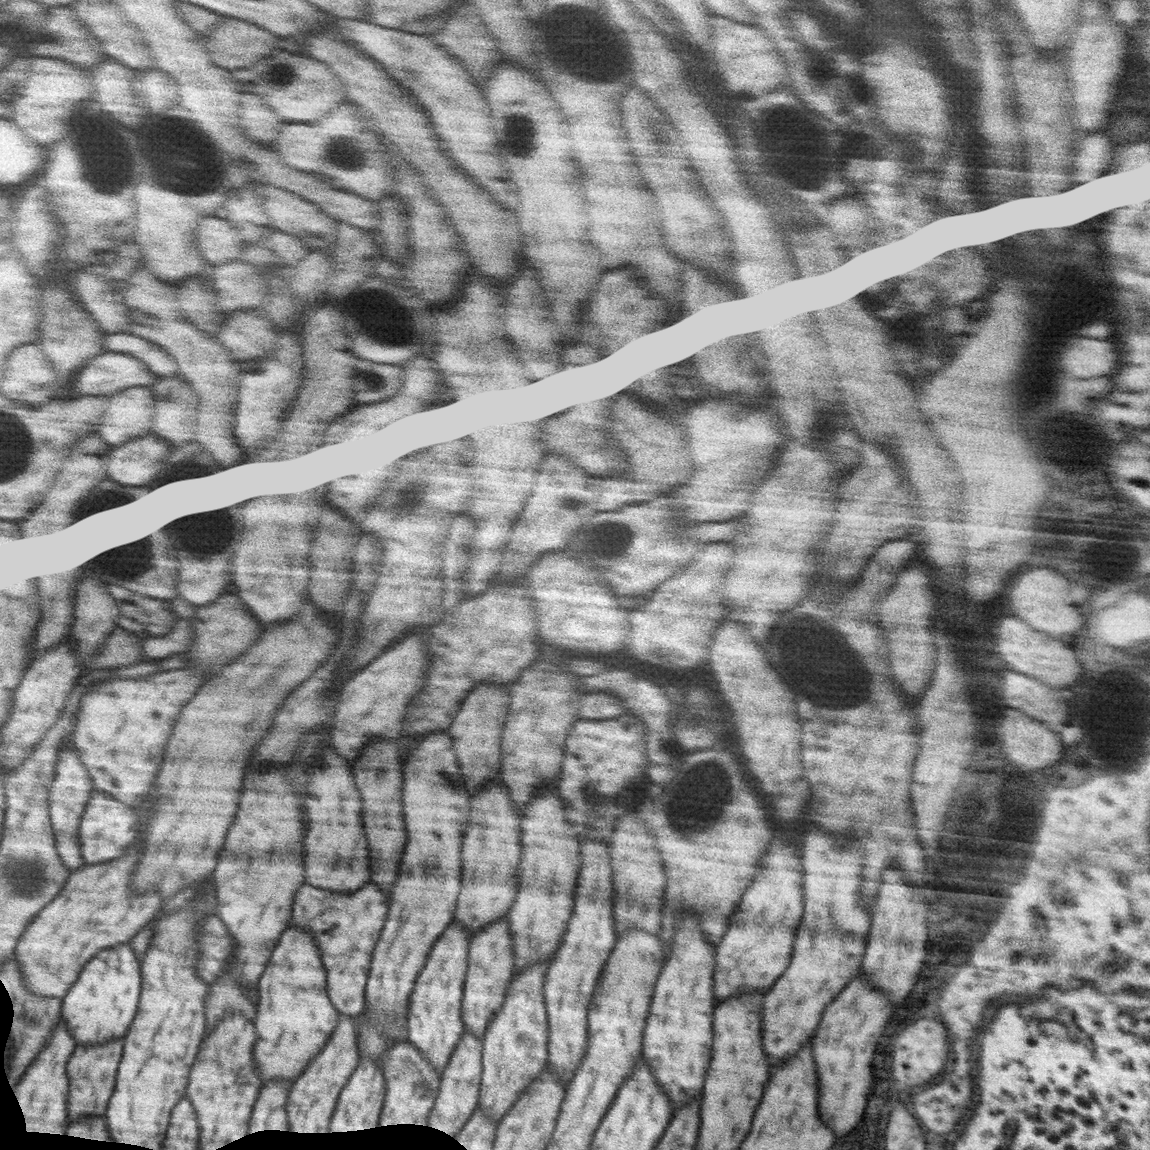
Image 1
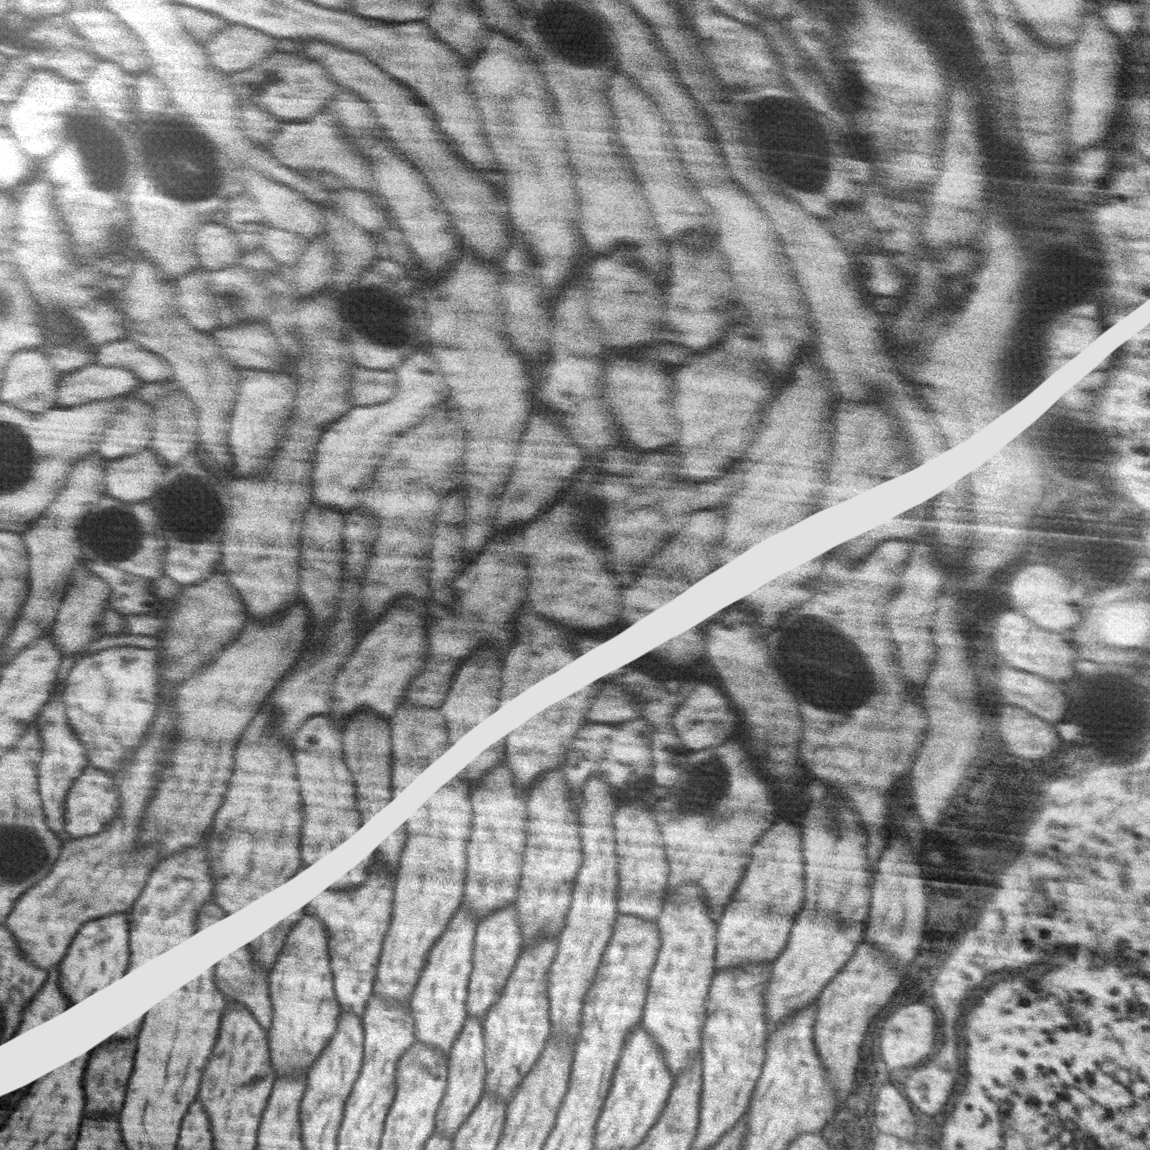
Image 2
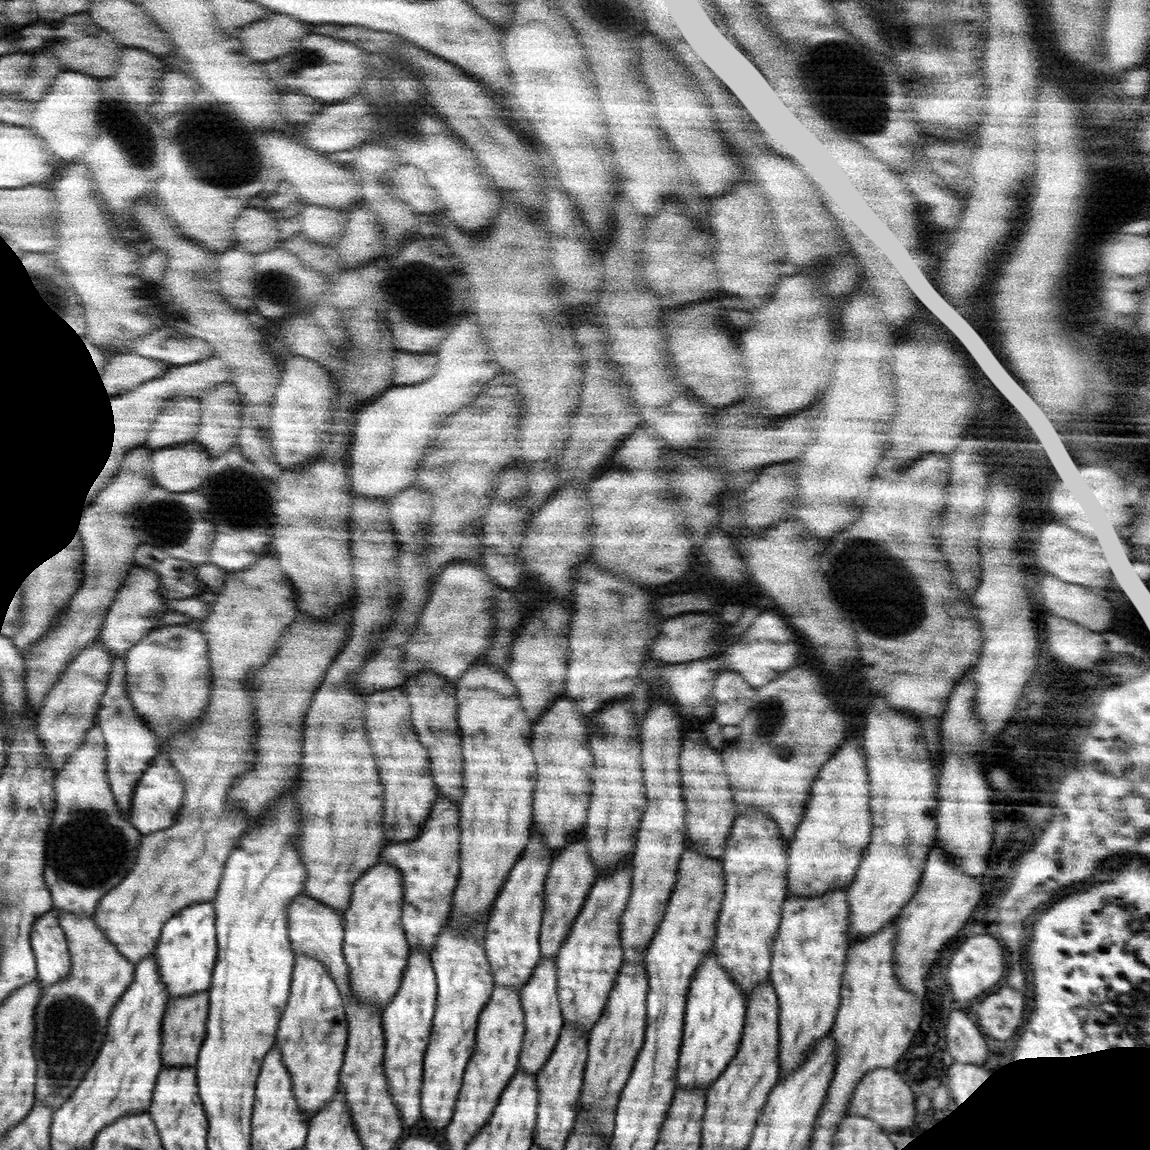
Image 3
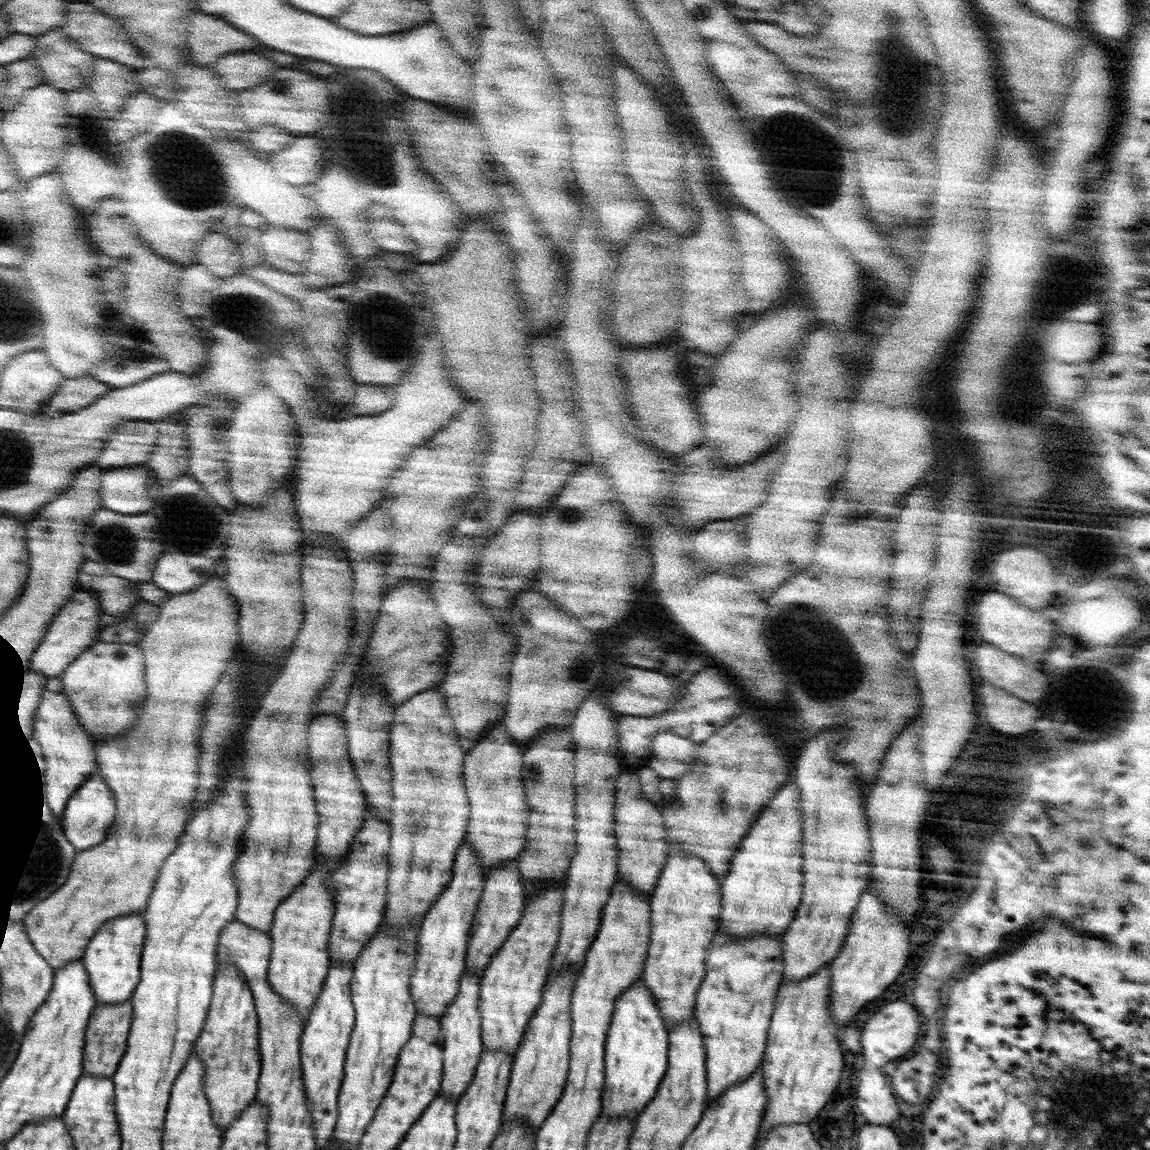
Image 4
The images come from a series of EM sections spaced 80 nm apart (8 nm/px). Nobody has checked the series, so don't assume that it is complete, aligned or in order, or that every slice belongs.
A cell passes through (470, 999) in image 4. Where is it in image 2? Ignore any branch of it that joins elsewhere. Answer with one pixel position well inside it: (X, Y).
(467, 1079)

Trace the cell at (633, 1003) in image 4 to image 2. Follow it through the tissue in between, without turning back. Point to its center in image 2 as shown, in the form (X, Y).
(642, 1084)

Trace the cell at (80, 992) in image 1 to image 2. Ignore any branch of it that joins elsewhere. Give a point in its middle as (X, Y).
(94, 971)

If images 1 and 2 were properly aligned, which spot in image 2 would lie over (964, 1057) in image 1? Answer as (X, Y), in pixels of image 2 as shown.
(961, 1041)

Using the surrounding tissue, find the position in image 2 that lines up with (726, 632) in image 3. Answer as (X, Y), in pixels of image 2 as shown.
(669, 697)

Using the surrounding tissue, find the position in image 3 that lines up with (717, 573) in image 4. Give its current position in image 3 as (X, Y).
(776, 513)

